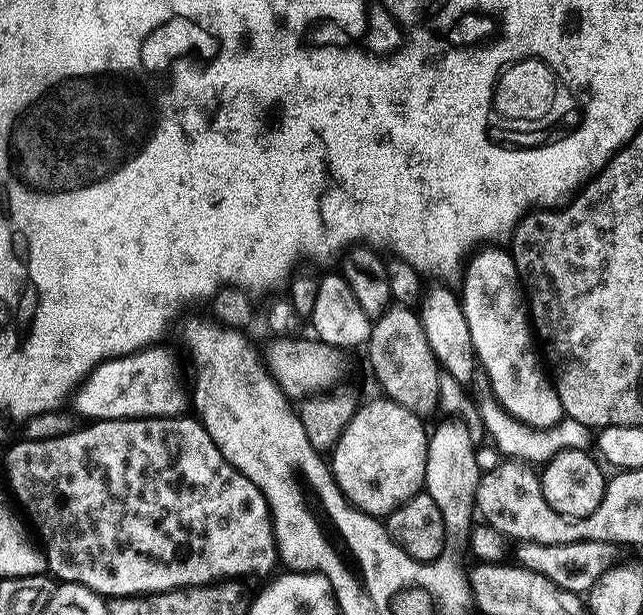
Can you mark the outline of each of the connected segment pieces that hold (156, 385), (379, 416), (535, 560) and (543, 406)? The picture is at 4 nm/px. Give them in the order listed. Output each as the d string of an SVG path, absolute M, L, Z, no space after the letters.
M149 346L129 356L114 356L94 368L74 393L75 415L85 416L88 422L181 415L186 408L186 394L180 390L171 358L160 347Z
M387 398L379 399L372 400L369 404L361 403L357 407L354 418L330 453L330 467L337 486L342 489L351 507L359 508L377 518L384 518L425 487L429 433L426 430L424 432L425 421L415 412L406 410L401 404L395 404Z
M574 540L571 542L553 542L550 544L535 544L520 542L515 545L517 565L528 569L529 573L536 572L549 584L556 584L562 590L573 594L587 594L607 571L621 559L619 543L610 540Z
M490 246L481 247L484 249L467 261L468 269L467 264L463 269L464 317L476 359L482 372L488 375L487 387L496 396L496 401L508 411L511 419L532 428L553 428L565 419L564 407L553 381L546 378L541 357L540 360L536 357L536 348L532 345L534 329L530 323L530 312L511 251L486 247Z

